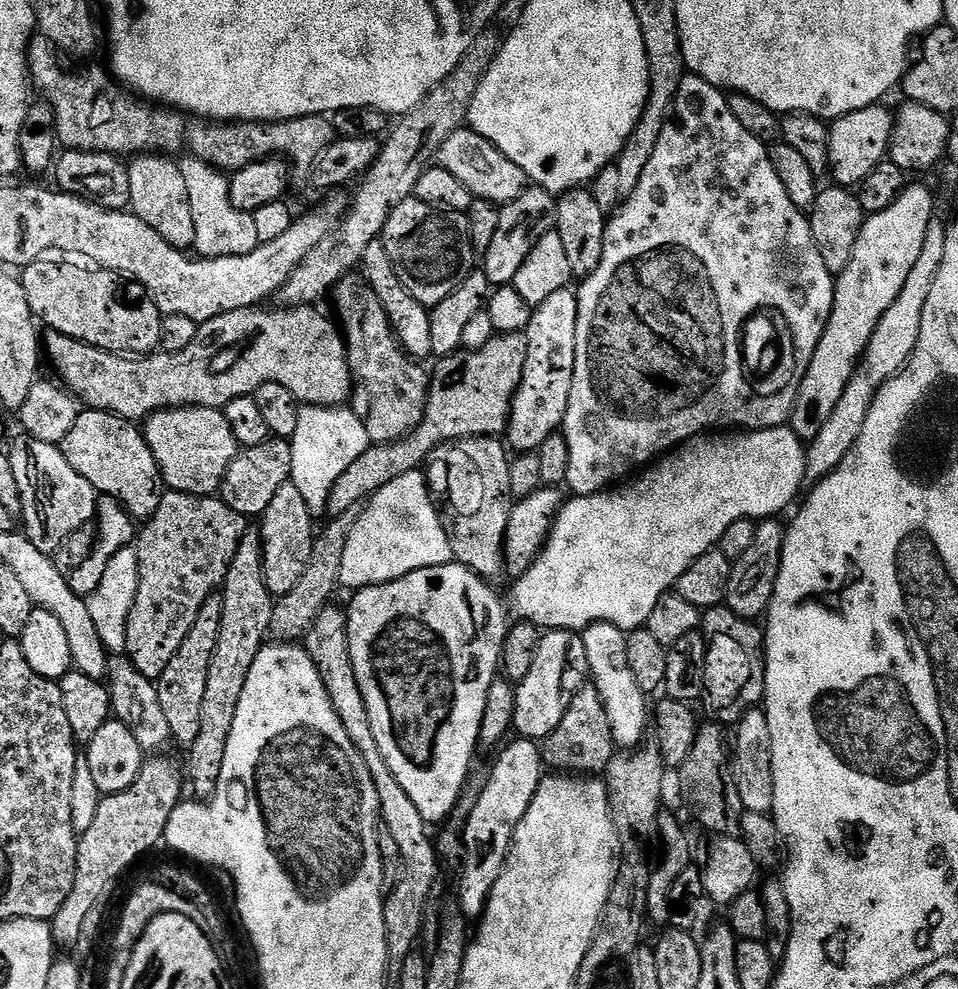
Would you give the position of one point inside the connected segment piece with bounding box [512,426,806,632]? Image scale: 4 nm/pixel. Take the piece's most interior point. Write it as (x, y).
(610, 556)

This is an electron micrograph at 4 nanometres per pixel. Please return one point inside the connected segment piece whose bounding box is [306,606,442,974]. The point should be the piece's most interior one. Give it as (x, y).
(328, 642)

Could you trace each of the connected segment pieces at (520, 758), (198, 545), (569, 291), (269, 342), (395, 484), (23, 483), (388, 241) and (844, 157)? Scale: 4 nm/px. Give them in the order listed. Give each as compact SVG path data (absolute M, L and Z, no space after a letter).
M523 738L513 739L499 753L499 756L468 818L468 825L462 828L464 877L460 880L460 904L458 906L469 918L484 916L494 886L500 875L504 873L508 853L512 851L516 827L522 822L546 772L546 765L542 759L542 748L537 741Z
M165 491L158 514L139 529L134 541L140 585L126 626L127 659L146 678L160 679L174 654L186 642L202 606L223 585L242 538L250 531L249 517L230 510L216 496L191 496Z
M571 287L558 290L533 311L528 330L528 357L522 382L512 400L506 444L513 453L535 453L558 432L570 402L578 338L578 295Z
M264 306L243 308L242 310L227 312L213 320L207 320L205 324L200 325L194 342L190 342L190 346L186 346L186 350L182 350L181 352L166 352L160 350L155 354L145 355L143 358L129 358L124 354L103 352L101 348L83 344L81 340L75 340L66 334L51 330L43 333L42 348L46 353L47 363L49 360L49 362L52 363L53 370L60 375L60 378L58 378L59 383L63 385L67 391L71 392L77 401L83 402L89 409L98 412L109 412L115 416L121 416L123 420L133 422L143 422L147 420L149 416L154 416L157 412L164 411L165 408L219 408L223 410L227 404L234 402L234 398L253 395L262 385L269 384L270 382L278 382L278 386L286 386L286 390L290 390L294 394L296 401L304 406L314 408L338 408L347 405L352 398L352 375L350 374L350 362L348 361L348 345L344 343L341 329L337 327L335 323L332 325L331 322L319 312L321 309L316 306L280 306L277 307L277 312L267 312L266 309L267 307Z
M417 470L387 483L359 513L342 556L340 584L351 590L389 584L418 569L451 563L453 558L449 536L428 489L427 475Z
M20 434L10 447L8 460L14 466L14 479L22 494L22 532L34 546L38 546L38 550L54 554L74 530L93 523L98 493L78 470L74 470L74 466L70 466L70 462L66 462L57 445Z
M409 198L390 214L382 239L402 286L429 310L444 298L450 298L450 294L478 268L478 253L470 238L470 222L463 212L448 212L445 208L426 206L426 202Z
M872 104L857 112L851 112L831 121L828 130L828 166L830 176L839 187L849 190L863 184L864 179L878 165L885 163L892 137L893 113L884 106Z

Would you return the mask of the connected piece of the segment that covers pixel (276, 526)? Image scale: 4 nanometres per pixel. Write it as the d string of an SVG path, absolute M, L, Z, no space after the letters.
M291 483L278 490L274 502L270 502L270 506L264 511L262 517L264 577L273 597L288 596L290 590L294 590L294 586L298 586L298 582L306 574L314 539L312 520L314 520L314 513L306 506L306 498L302 498L302 494L298 494L298 486Z

